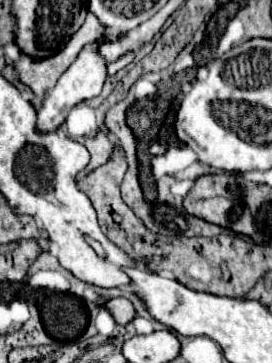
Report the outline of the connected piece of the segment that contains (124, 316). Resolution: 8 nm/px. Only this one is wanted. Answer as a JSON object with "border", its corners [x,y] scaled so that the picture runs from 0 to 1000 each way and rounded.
{"border":[[[452,818],[408,824],[408,829],[393,829],[386,840],[401,846],[401,857],[415,862],[415,873],[423,873],[423,884],[430,884],[438,895],[482,890],[482,884],[496,879],[496,868],[504,868],[496,851],[489,851],[489,840],[482,840],[482,829],[467,829],[467,824],[452,824]]]}

